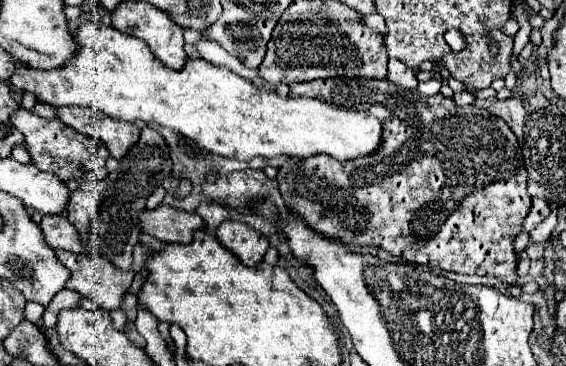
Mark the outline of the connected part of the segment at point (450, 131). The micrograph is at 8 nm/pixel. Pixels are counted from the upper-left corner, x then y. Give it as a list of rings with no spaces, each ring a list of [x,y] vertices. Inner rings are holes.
[[[325,78],[325,80],[311,80],[311,82],[295,82],[289,86],[293,96],[309,96],[309,98],[319,98],[327,104],[335,104],[335,106],[343,106],[343,108],[353,108],[353,110],[361,110],[361,112],[369,112],[373,116],[377,116],[383,122],[383,142],[381,148],[365,158],[357,158],[357,160],[349,160],[349,162],[337,162],[325,154],[317,154],[313,158],[305,158],[305,160],[287,160],[277,174],[277,182],[279,182],[279,190],[281,196],[285,200],[285,206],[289,210],[293,210],[295,214],[299,214],[309,228],[325,234],[327,238],[339,240],[351,248],[357,246],[377,246],[383,248],[387,252],[391,252],[397,258],[403,258],[407,262],[417,262],[423,266],[431,266],[431,268],[441,268],[447,272],[455,272],[455,274],[479,274],[479,276],[491,276],[497,278],[505,284],[515,284],[517,282],[517,260],[519,256],[515,254],[513,248],[513,238],[523,230],[523,220],[529,214],[531,208],[531,196],[527,192],[527,170],[523,164],[523,154],[519,148],[519,142],[515,138],[515,134],[511,132],[511,128],[505,124],[505,120],[489,114],[487,110],[479,110],[477,106],[457,106],[451,98],[445,98],[443,94],[437,96],[423,96],[417,90],[405,90],[401,86],[391,84],[389,80],[365,80],[365,78]]]

